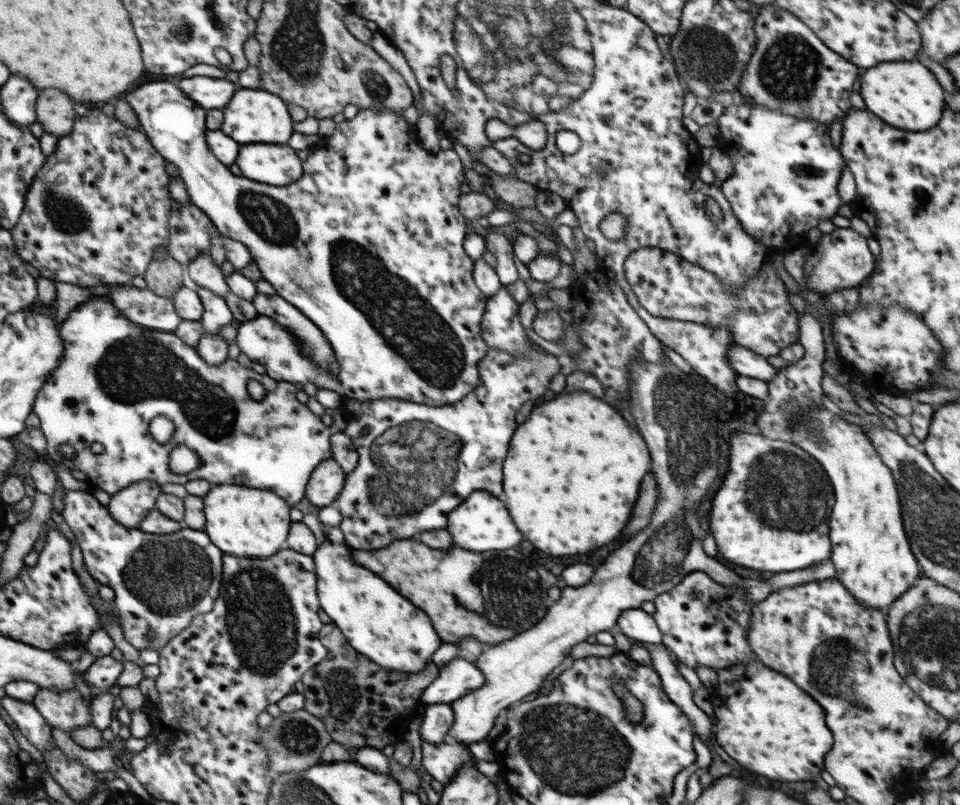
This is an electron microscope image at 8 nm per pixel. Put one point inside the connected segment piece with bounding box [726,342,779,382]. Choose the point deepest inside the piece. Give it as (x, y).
(746, 362)

